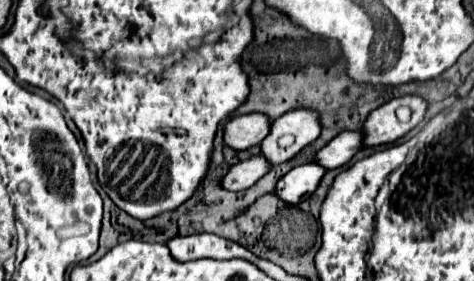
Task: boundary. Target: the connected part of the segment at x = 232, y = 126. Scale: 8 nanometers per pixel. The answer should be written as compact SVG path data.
M246 113L228 121L224 129L224 143L236 151L260 145L270 133L272 119L266 113Z

